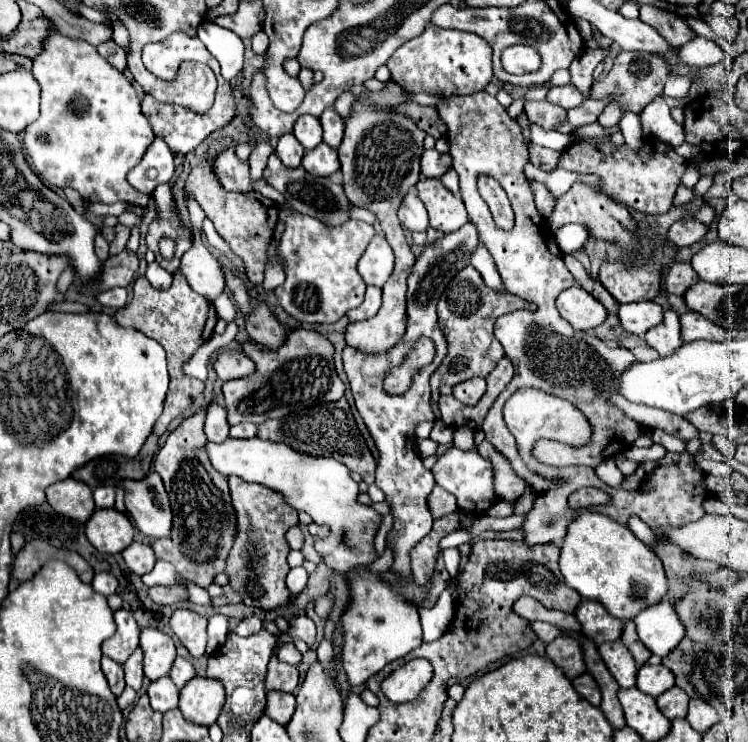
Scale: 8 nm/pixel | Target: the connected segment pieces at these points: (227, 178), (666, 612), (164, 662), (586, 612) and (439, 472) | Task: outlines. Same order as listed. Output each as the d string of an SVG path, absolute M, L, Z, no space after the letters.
M231 149L219 153L219 157L213 159L211 171L219 179L221 187L227 189L227 191L239 191L239 193L257 191L263 197L267 197L267 199L271 199L271 201L275 201L279 205L285 205L283 195L277 193L267 181L263 181L263 179L261 181L251 181L251 177L249 177L249 163L243 163L235 155L235 151L231 151Z
M667 599L643 609L633 621L637 625L639 639L659 657L665 657L671 649L675 649L685 635L685 627Z
M143 629L141 631L141 649L145 653L143 671L145 677L151 681L157 681L165 677L171 671L171 665L175 661L175 645L169 635L165 635L159 629Z
M583 599L579 603L579 607L575 609L575 615L583 627L581 633L587 635L589 639L593 639L597 645L601 645L605 641L615 641L621 637L623 621L617 617L611 617L607 613L607 609L603 605L599 605L599 601Z
M449 447L433 465L431 472L438 485L447 493L455 495L457 507L465 513L485 513L497 503L497 493L493 487L493 465L483 459L477 451L477 447L463 451L459 447Z

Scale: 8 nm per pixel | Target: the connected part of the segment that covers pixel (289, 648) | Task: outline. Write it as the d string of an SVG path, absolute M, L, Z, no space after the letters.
M283 643L277 651L277 657L285 663L291 663L291 665L297 665L301 661L301 653L295 649L293 643Z

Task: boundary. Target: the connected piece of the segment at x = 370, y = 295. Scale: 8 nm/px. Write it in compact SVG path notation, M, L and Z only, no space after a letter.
M367 287L367 291L365 291L365 301L363 301L359 307L355 307L355 309L351 309L351 311L347 313L349 323L365 321L365 319L377 315L379 307L381 307L381 289L379 289L379 287Z

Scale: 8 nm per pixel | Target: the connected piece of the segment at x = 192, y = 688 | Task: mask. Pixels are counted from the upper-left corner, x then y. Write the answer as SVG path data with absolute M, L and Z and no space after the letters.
M195 675L183 689L179 695L179 711L183 713L183 717L187 717L187 721L195 721L197 725L213 725L221 713L221 707L225 703L225 691L223 685L217 679L209 679L209 677L199 677Z

